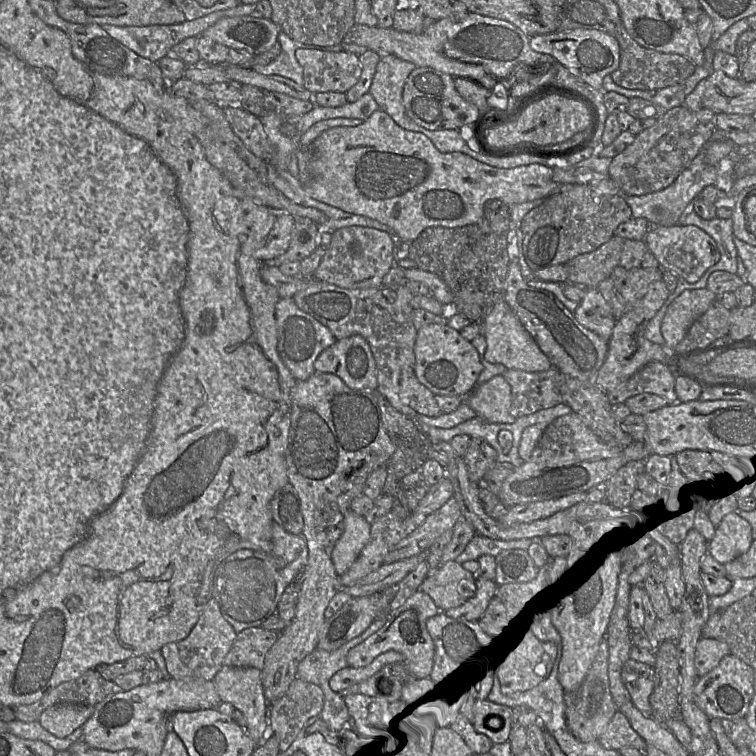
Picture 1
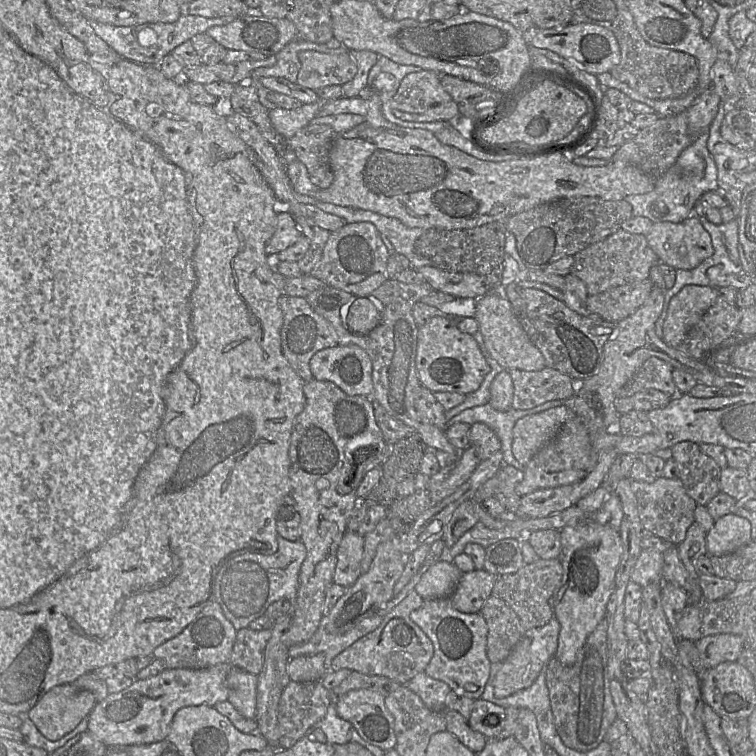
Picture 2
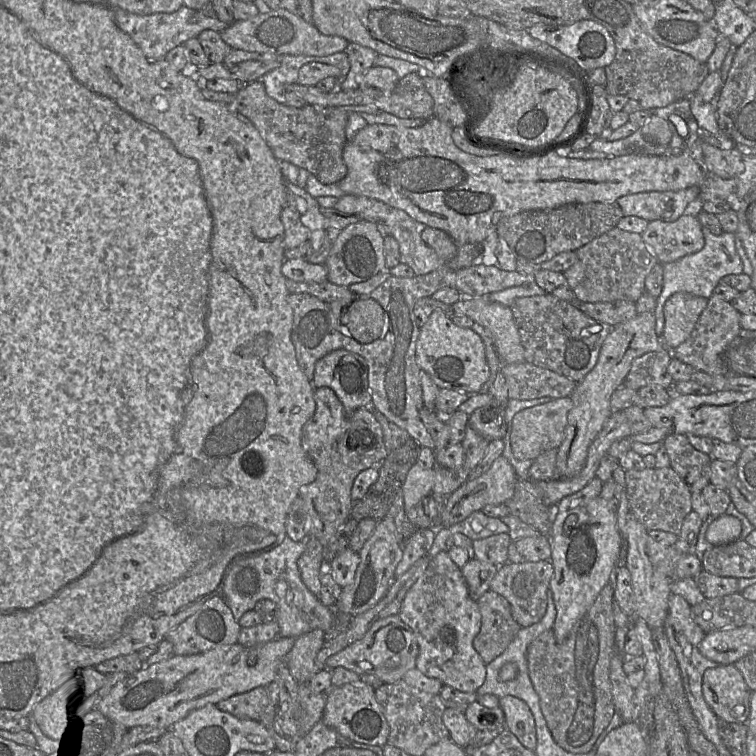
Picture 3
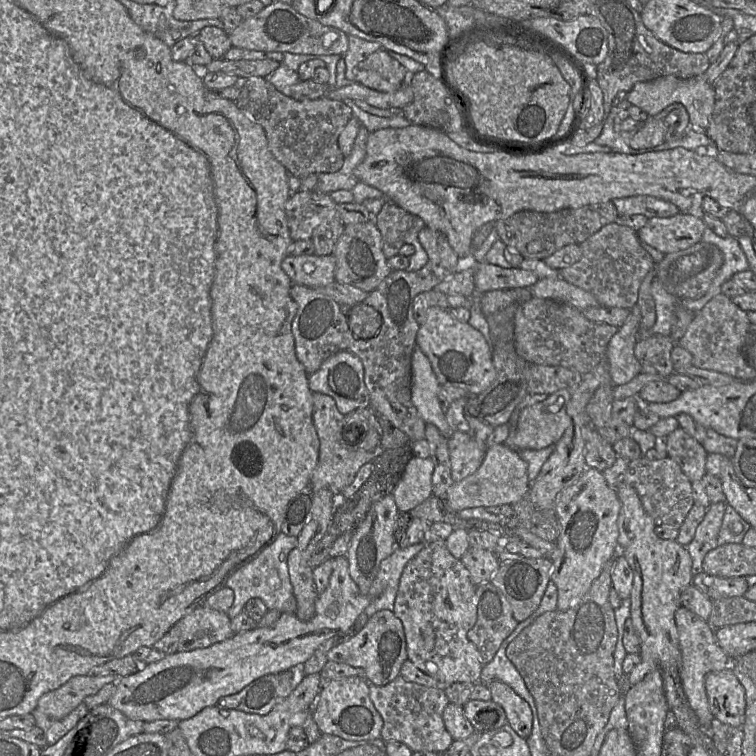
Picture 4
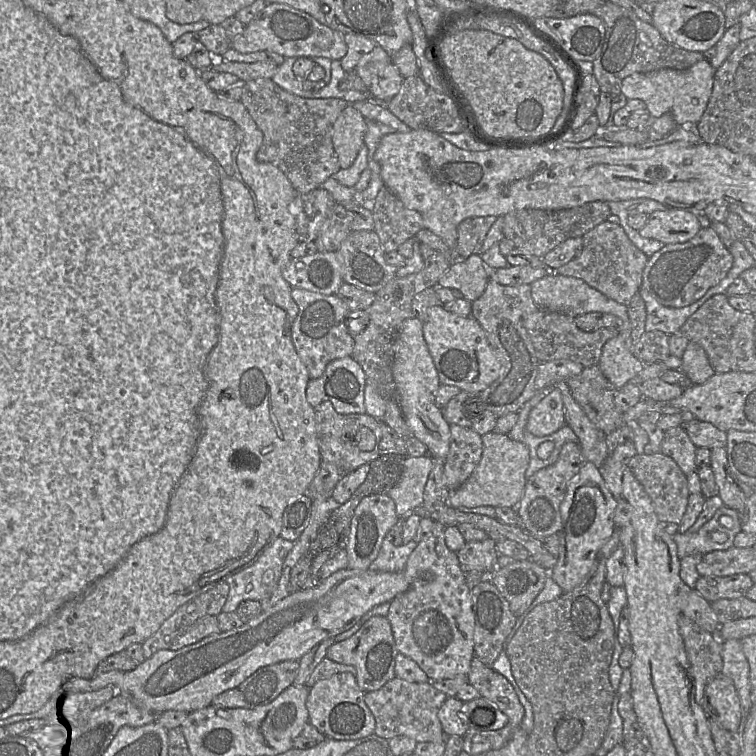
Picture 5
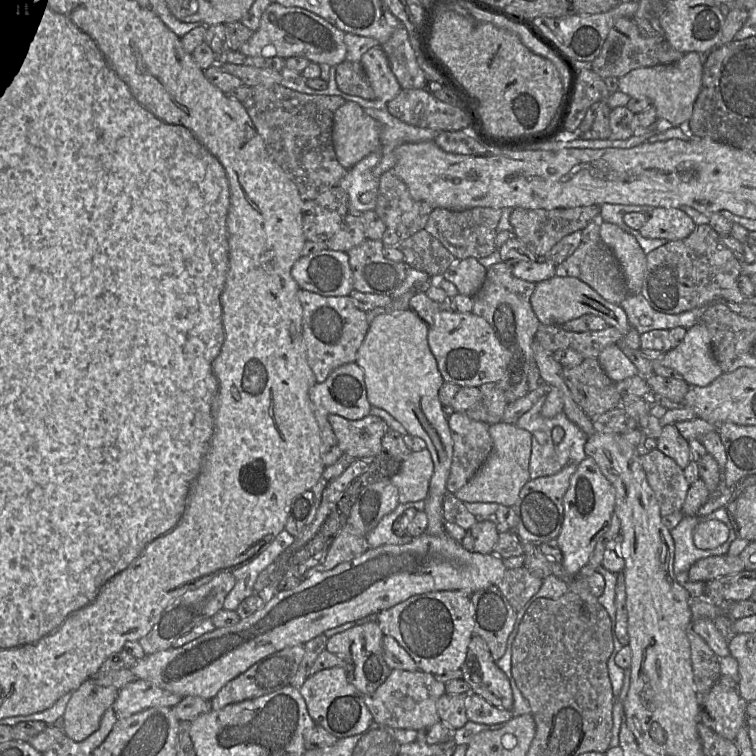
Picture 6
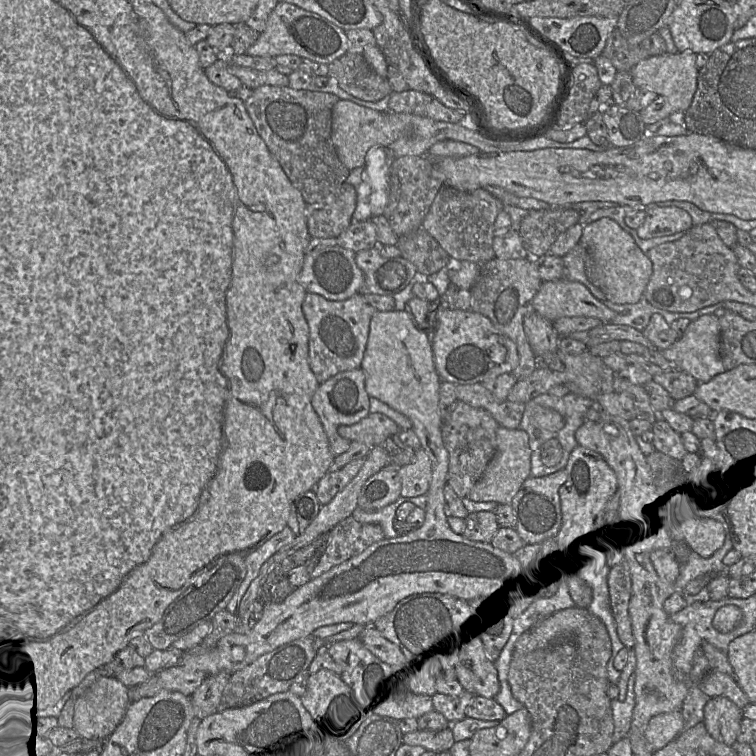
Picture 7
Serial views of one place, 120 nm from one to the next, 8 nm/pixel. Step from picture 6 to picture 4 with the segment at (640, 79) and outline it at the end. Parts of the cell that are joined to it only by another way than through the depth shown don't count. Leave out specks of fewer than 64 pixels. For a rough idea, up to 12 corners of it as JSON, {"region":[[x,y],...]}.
{"region":[[705,73],[668,75],[636,83],[632,105],[656,116],[671,104],[688,112],[691,128],[705,131],[715,90]]}

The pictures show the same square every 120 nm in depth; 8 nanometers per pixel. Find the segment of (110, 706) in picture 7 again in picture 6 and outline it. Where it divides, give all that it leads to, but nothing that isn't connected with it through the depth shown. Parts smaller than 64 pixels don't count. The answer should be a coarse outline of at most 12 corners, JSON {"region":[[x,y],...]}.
{"region":[[87,679],[71,693],[64,734],[98,730],[119,690]]}

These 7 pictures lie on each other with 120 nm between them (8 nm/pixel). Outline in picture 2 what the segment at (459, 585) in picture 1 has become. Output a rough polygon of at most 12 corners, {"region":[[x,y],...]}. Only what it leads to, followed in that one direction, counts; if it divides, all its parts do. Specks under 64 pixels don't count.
{"region":[[437,561],[414,591],[424,600],[451,597],[462,574]]}

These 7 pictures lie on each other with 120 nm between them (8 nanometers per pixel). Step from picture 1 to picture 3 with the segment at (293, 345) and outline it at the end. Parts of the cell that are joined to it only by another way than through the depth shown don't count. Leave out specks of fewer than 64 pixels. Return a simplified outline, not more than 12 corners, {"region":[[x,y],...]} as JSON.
{"region":[[290,293],[291,339],[312,381],[316,362],[342,345],[329,303]]}

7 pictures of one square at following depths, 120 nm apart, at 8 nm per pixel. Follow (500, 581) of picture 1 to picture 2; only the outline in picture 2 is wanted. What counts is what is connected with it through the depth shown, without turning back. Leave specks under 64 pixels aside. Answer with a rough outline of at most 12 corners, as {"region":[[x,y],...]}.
{"region":[[519,539],[485,549],[484,569],[495,576],[524,565]]}

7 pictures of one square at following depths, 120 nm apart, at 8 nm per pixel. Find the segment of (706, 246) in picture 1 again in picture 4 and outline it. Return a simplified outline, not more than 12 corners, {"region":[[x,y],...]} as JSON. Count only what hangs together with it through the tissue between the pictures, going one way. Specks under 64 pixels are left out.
{"region":[[679,211],[652,217],[640,241],[664,255],[702,240],[706,224]]}

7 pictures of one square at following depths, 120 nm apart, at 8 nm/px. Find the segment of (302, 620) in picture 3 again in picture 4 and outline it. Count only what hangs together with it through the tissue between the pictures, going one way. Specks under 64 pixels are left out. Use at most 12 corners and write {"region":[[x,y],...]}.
{"region":[[280,532],[224,585],[234,592],[230,619],[251,598],[296,613],[288,556],[297,538]]}

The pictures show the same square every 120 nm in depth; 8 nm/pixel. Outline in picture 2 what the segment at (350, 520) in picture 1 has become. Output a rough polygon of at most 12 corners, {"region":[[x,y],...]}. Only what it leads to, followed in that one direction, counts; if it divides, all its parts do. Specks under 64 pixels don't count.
{"region":[[345,531],[333,582],[349,587],[360,576],[364,537]]}

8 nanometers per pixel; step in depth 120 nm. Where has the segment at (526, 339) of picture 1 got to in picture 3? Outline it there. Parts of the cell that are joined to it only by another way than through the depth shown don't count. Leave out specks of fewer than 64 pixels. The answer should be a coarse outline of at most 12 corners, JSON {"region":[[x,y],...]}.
{"region":[[463,297],[454,313],[485,328],[503,364],[525,362],[512,308]]}

